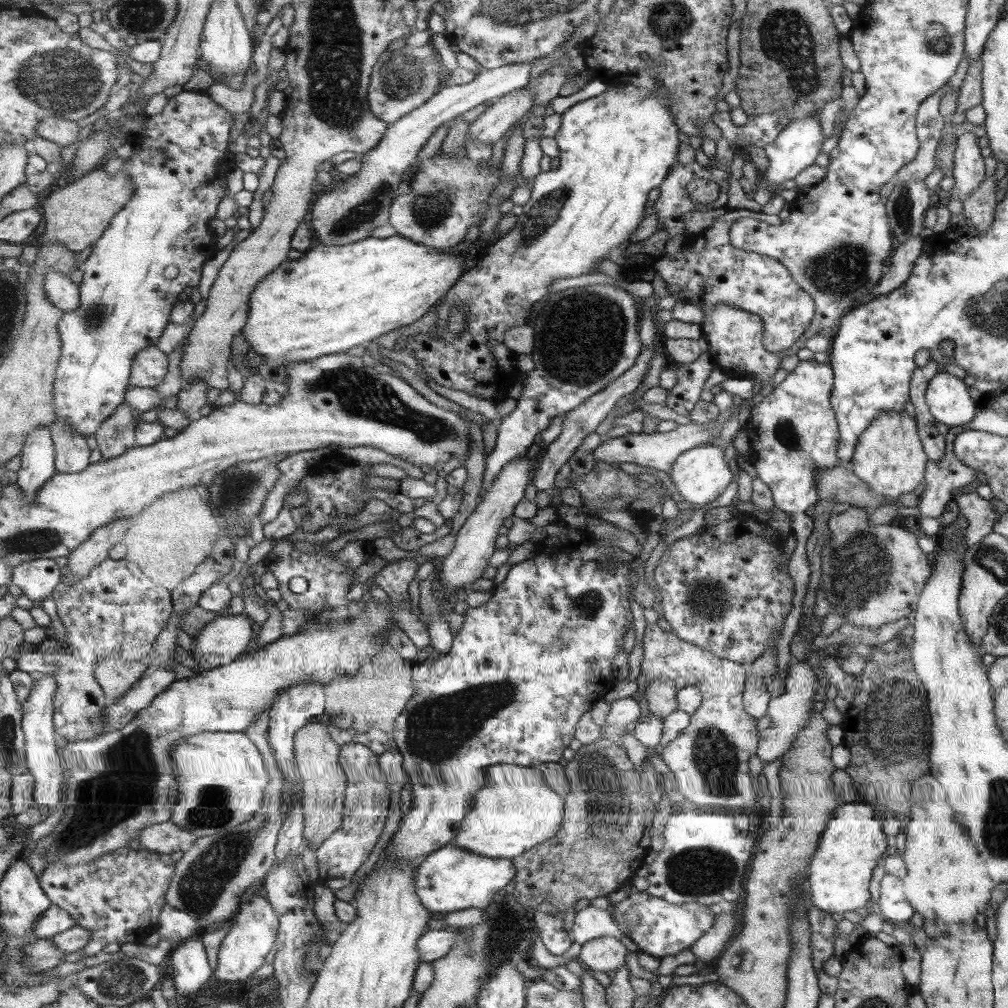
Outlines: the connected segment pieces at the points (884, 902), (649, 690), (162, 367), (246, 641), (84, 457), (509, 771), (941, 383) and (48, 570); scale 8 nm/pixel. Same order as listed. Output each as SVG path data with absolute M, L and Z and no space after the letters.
M883 875L876 903L887 922L909 921L914 916L911 905L905 901L901 879L896 876Z
M672 678L653 680L651 684L646 684L644 697L647 701L648 712L662 719L673 712L677 709L677 691Z
M158 346L142 350L133 363L131 384L141 388L157 388L169 372L169 357Z
M245 614L219 616L210 622L199 636L193 637L195 646L189 651L189 654L199 664L198 671L207 672L207 670L214 670L218 666L228 665L242 657L244 653L249 652L252 638L257 633L252 621L250 616Z
M56 421L52 426L53 440L57 451L56 470L58 473L79 473L90 465L91 448L87 437L67 429L65 423Z
M492 765L485 776L485 788L477 793L477 802L453 843L489 858L513 859L556 836L565 815L564 797L548 786L535 767Z
M936 372L928 382L924 396L930 416L947 428L967 424L975 416L975 402L968 395L967 389L962 379L947 372Z
M40 558L17 566L12 583L21 588L25 596L39 603L52 598L62 580L59 564L54 559Z

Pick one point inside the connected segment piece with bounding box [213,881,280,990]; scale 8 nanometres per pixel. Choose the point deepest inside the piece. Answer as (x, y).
(245, 948)

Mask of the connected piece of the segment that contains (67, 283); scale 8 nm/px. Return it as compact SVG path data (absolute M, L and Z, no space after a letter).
M50 272L46 278L45 288L53 302L64 312L73 312L81 304L81 285L73 283L69 276L60 272Z

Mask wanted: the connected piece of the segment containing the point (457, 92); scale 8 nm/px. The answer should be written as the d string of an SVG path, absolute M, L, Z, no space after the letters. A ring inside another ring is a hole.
M534 62L485 69L469 84L443 86L425 104L390 124L384 140L361 158L363 168L354 177L338 181L333 189L313 202L308 222L314 244L345 246L371 238L373 230L390 222L393 202L407 192L406 185L402 183L403 174L409 166L414 166L421 148L429 142L433 132L489 99L498 99L524 88L531 79L529 71Z

